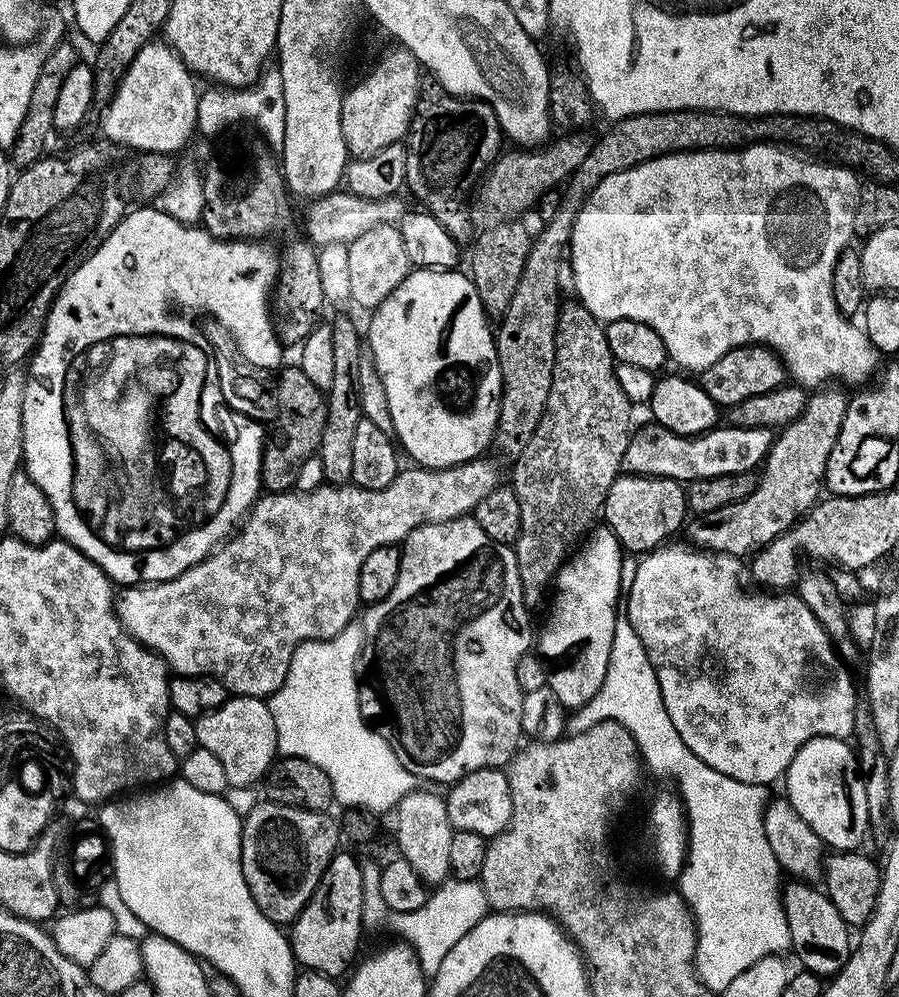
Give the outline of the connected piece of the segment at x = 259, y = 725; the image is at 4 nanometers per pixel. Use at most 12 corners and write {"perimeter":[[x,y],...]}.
{"perimeter":[[229,695],[195,717],[234,789],[277,759],[267,699]]}

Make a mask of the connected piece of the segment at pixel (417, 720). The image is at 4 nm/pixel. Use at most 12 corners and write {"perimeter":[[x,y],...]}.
{"perimeter":[[418,526],[363,613],[360,712],[421,781],[512,763],[515,551]]}

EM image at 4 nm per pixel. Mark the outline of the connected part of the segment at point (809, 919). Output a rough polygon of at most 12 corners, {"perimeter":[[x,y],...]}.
{"perimeter":[[808,882],[783,889],[791,947],[832,978],[848,961],[850,927]]}

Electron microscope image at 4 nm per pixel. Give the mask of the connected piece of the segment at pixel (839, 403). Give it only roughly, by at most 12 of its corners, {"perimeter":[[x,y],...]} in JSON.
{"perimeter":[[813,391],[749,496],[689,523],[751,558],[817,507],[850,397]]}

